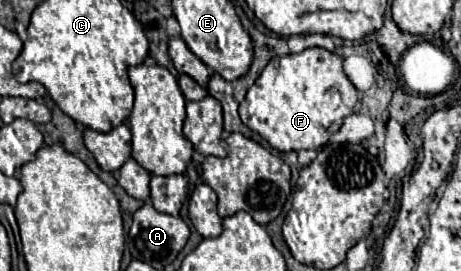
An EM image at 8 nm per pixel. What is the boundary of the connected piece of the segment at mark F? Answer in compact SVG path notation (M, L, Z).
M307 48L299 54L271 58L271 62L263 68L261 76L249 88L247 98L245 98L247 104L245 104L245 108L239 108L239 116L247 128L257 132L275 150L279 150L279 152L295 150L297 152L303 148L323 146L331 138L331 134L335 134L341 128L343 118L353 114L357 100L359 100L359 92L345 76L341 58L325 48Z

